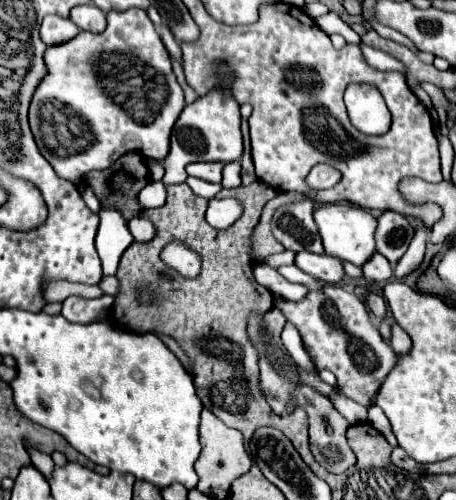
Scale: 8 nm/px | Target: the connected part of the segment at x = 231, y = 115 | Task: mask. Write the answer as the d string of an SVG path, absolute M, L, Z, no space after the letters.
M217 88L207 96L201 96L193 104L187 104L173 126L169 154L165 156L165 176L163 180L149 182L139 194L141 208L157 208L166 202L166 186L185 182L185 166L191 162L235 162L241 160L243 138L241 138L241 114L239 104L229 96L225 88Z

